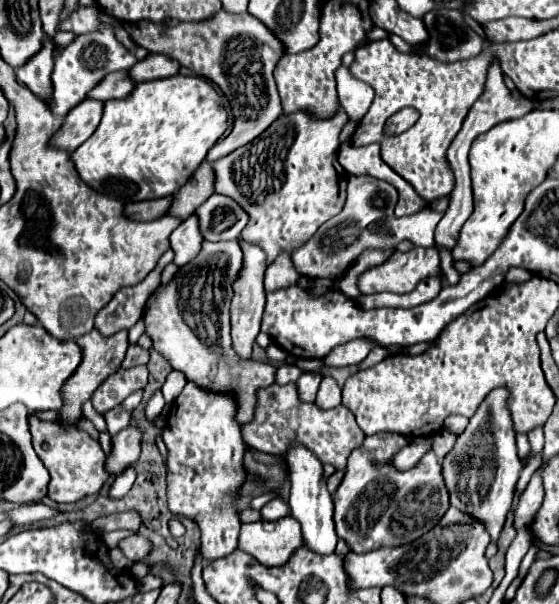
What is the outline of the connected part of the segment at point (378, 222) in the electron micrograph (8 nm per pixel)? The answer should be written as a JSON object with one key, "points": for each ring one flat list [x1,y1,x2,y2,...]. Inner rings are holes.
{"points":[[348,176,348,198,344,210,328,220,310,242,298,246,296,252,292,252,292,262,296,270,302,276,310,278,338,280,364,248,396,248,402,240,410,240,414,246,424,248,434,246,434,230,444,214,426,206,426,210,422,212,396,218,396,202,398,190,392,184,376,180,372,176]]}

